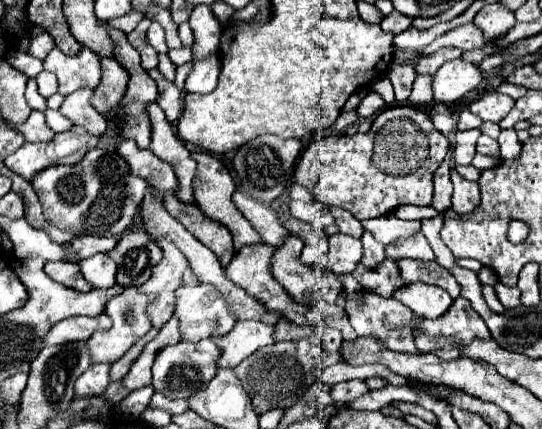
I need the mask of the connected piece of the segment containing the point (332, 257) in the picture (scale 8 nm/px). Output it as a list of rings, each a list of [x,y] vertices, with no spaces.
[[[335,233],[329,237],[325,269],[333,271],[335,275],[349,275],[355,269],[355,265],[359,263],[361,255],[363,255],[363,247],[361,247],[359,239],[351,237],[351,235]]]

